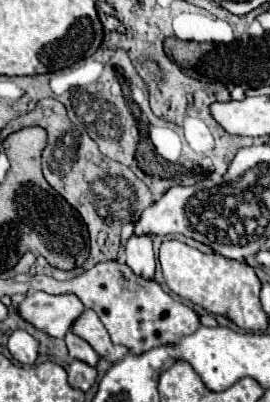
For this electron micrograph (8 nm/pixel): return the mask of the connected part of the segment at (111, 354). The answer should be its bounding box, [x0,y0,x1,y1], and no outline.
[71,309,127,363]

